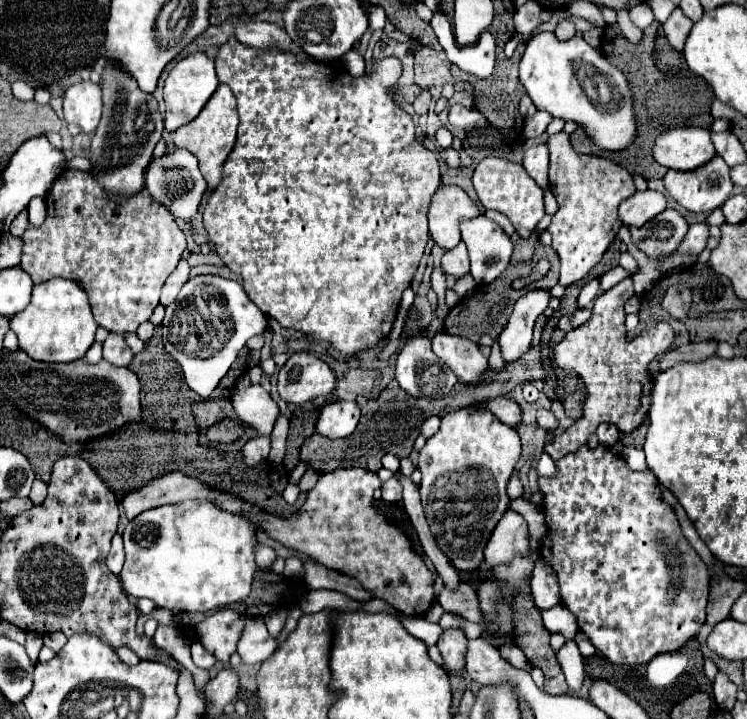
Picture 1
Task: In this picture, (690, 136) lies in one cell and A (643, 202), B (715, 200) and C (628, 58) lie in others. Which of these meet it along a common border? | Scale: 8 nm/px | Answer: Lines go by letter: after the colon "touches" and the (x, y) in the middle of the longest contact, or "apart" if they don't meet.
A: apart
B: touches (693, 168)
C: touches (661, 132)

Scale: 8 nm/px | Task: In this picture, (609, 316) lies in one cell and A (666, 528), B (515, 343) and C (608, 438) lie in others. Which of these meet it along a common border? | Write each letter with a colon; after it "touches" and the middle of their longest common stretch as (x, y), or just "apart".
A: touches (571, 452)
B: apart
C: touches (608, 422)

